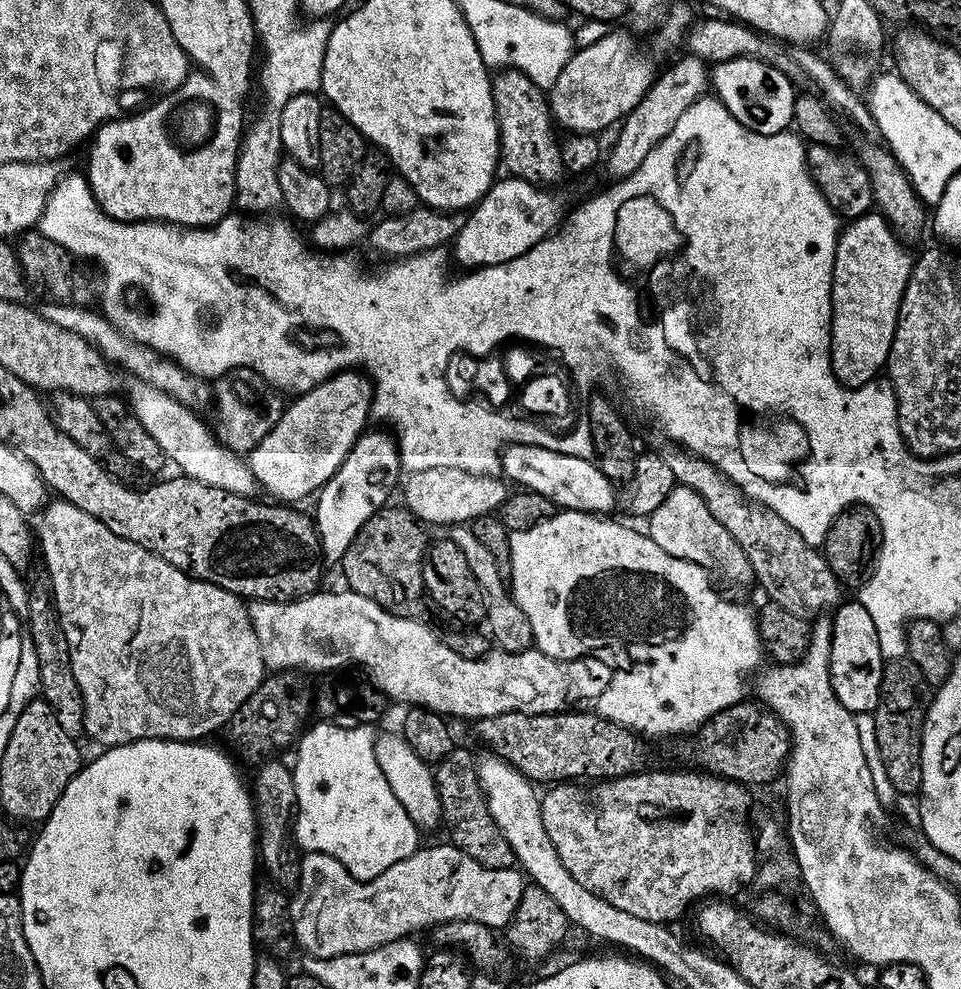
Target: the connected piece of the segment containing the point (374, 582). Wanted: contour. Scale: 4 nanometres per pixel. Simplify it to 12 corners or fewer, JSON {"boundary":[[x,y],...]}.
{"boundary":[[385,506],[358,530],[344,580],[387,612],[412,616],[425,529]]}

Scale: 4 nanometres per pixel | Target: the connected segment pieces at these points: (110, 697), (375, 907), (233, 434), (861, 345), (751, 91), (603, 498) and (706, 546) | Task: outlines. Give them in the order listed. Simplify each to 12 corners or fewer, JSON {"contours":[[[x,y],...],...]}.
{"contours":[[[68,500],[38,552],[84,726],[199,741],[266,669],[245,601]],[[450,842],[373,880],[304,852],[299,951],[374,950],[451,920],[512,923],[519,867]],[[252,368],[215,377],[215,438],[253,452],[285,397]],[[879,214],[843,225],[832,373],[863,389],[894,342],[913,253]],[[745,56],[721,60],[711,91],[758,134],[793,127],[798,88]],[[508,444],[505,481],[557,509],[608,514],[617,485],[587,455]],[[672,488],[647,517],[666,554],[753,583],[734,534],[697,492]]]}

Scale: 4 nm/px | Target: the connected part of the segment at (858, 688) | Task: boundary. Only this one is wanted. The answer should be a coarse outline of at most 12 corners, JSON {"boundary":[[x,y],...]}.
{"boundary":[[867,603],[832,616],[830,686],[853,714],[880,701],[885,659]]}

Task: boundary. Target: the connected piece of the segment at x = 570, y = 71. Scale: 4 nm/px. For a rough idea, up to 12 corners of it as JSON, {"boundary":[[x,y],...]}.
{"boundary":[[624,30],[580,47],[548,92],[555,123],[597,134],[658,68]]}

